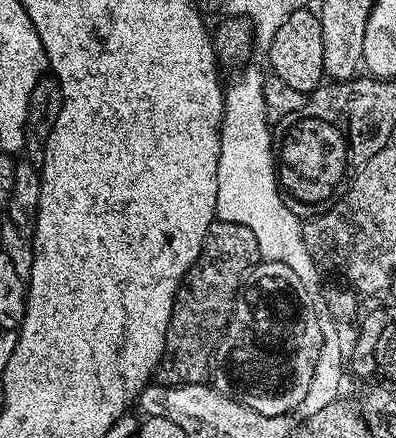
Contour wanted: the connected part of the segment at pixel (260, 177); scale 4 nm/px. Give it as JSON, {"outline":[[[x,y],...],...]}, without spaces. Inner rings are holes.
{"outline":[[[246,66],[241,80],[225,92],[225,112],[221,118],[221,144],[219,145],[219,173],[217,174],[217,219],[222,223],[247,225],[251,233],[255,233],[255,241],[259,245],[261,259],[267,263],[287,265],[287,269],[295,269],[295,277],[303,281],[307,293],[320,296],[321,275],[319,264],[309,252],[305,244],[305,229],[302,216],[291,213],[281,196],[281,188],[277,181],[277,164],[275,162],[275,135],[269,132],[271,120],[267,117],[267,105],[263,101],[263,85],[266,76],[261,75],[257,67]]]}

